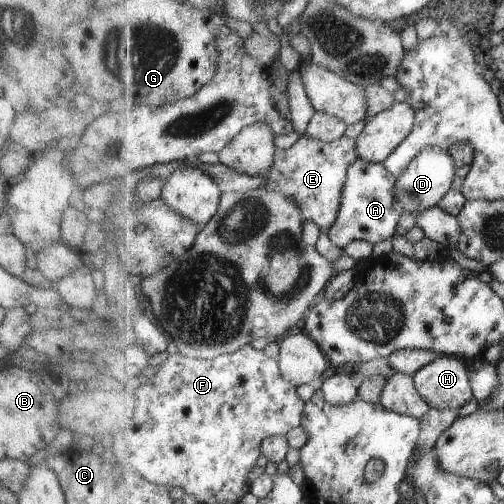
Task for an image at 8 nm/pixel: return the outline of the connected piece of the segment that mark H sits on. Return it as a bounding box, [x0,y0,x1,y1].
[413,355,474,410]

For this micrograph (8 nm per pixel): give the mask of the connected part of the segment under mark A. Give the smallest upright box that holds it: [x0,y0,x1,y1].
[328,157,405,249]

